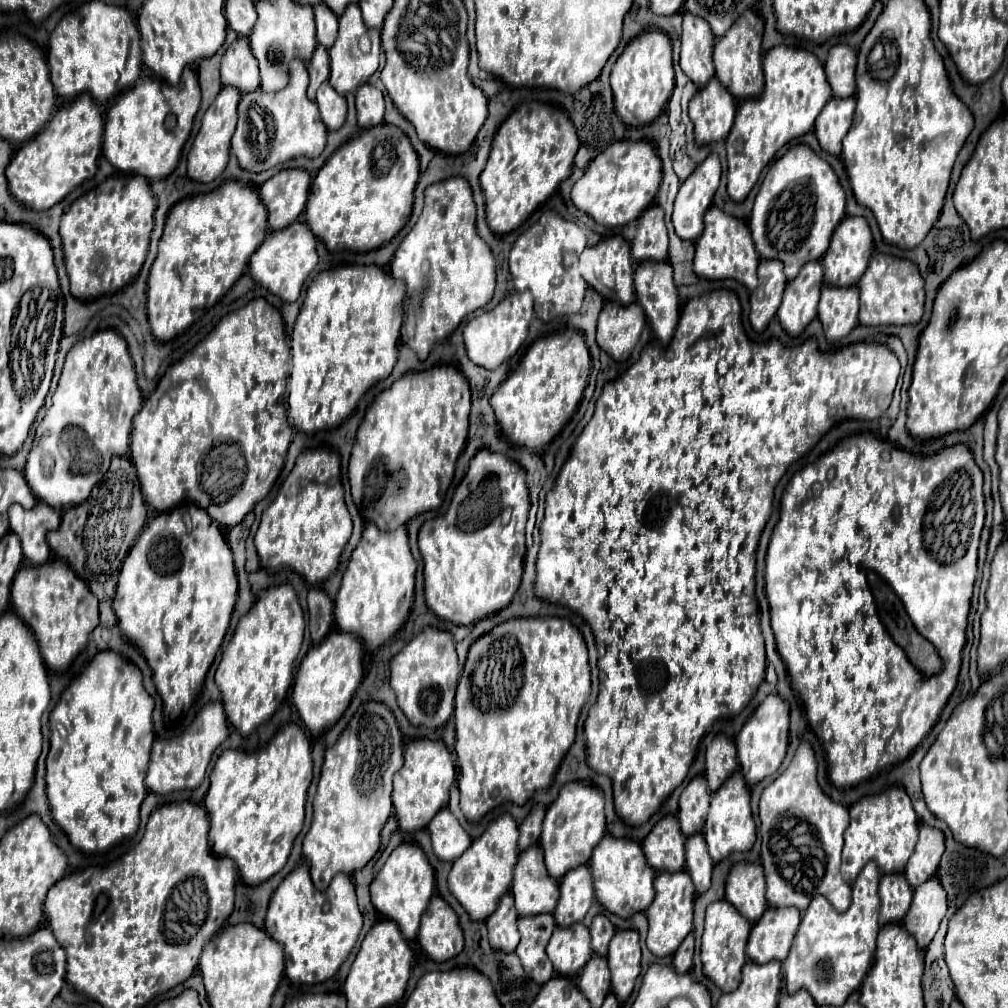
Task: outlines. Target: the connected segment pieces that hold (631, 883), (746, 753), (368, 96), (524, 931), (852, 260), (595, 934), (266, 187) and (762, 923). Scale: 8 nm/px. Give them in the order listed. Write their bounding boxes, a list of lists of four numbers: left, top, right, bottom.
[[590,835,656,917],[736,693,790,785],[356,83,384,127],[516,913,556,985],[822,215,872,287],[590,913,616,955],[260,169,312,231],[748,907,800,963]]

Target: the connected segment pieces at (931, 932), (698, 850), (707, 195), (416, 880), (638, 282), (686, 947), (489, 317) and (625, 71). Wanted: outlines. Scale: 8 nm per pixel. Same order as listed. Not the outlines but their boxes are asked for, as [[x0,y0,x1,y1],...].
[[904,877,948,949],[686,833,712,895],[672,153,720,241],[370,843,434,939],[634,261,680,345],[672,933,694,973],[464,291,534,369],[610,31,674,127]]

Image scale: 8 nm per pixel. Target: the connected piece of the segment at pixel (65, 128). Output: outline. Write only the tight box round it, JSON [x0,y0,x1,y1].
[6,93,104,211]

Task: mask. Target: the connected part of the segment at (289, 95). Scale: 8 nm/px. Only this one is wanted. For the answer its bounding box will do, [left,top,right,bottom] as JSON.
[232,59,328,173]

